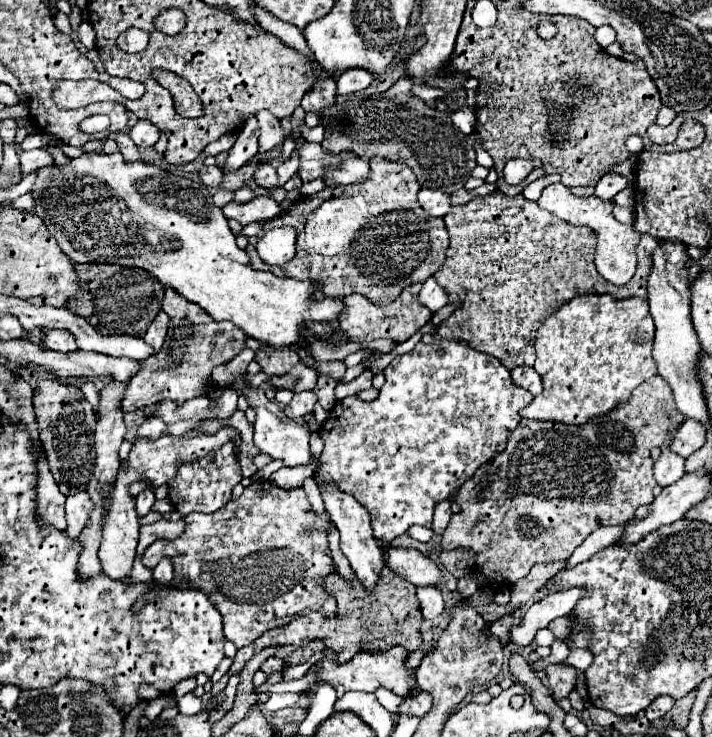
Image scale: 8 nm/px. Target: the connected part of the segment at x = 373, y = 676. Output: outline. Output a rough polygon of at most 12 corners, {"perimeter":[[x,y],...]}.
{"perimeter":[[358,653],[348,663],[324,659],[318,683],[374,693],[384,687],[406,697],[416,683],[406,671],[406,655]]}

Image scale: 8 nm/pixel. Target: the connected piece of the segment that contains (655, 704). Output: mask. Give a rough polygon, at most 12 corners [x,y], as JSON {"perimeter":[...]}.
{"perimeter":[[660,695],[646,707],[646,717],[654,721],[672,709],[674,699]]}

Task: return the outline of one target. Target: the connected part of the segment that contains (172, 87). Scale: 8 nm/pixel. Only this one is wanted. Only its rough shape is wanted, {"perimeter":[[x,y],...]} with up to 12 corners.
{"perimeter":[[162,69],[154,79],[172,93],[176,113],[202,117],[202,101],[178,75]]}

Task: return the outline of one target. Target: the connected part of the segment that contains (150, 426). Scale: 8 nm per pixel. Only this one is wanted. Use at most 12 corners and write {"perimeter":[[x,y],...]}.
{"perimeter":[[160,417],[146,419],[136,439],[160,439],[168,425]]}

